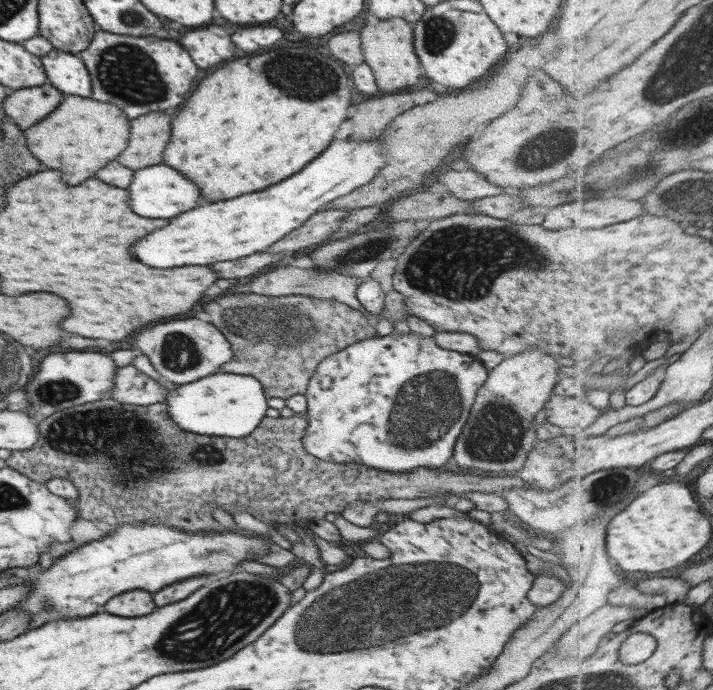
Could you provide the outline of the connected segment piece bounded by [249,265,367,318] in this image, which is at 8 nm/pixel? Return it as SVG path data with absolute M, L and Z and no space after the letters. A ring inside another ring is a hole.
M291 265L271 266L271 270L255 276L249 281L249 292L267 297L281 297L287 295L303 295L311 299L325 299L328 301L337 301L355 309L366 318L367 312L359 304L355 296L357 285L363 282L361 278L347 277L333 270L317 270L315 268L298 268ZM366 315L366 316L365 316Z

